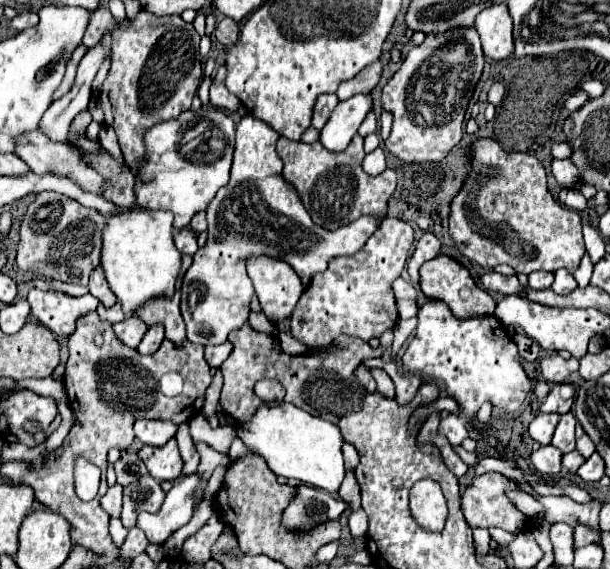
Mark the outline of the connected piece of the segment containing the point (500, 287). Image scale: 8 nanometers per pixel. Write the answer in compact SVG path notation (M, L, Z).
M488 271L484 273L480 279L478 279L478 285L484 287L484 289L490 289L490 291L498 291L498 293L512 293L512 295L518 295L518 293L524 293L526 289L520 285L518 277L506 277L506 275L500 275L496 271Z

